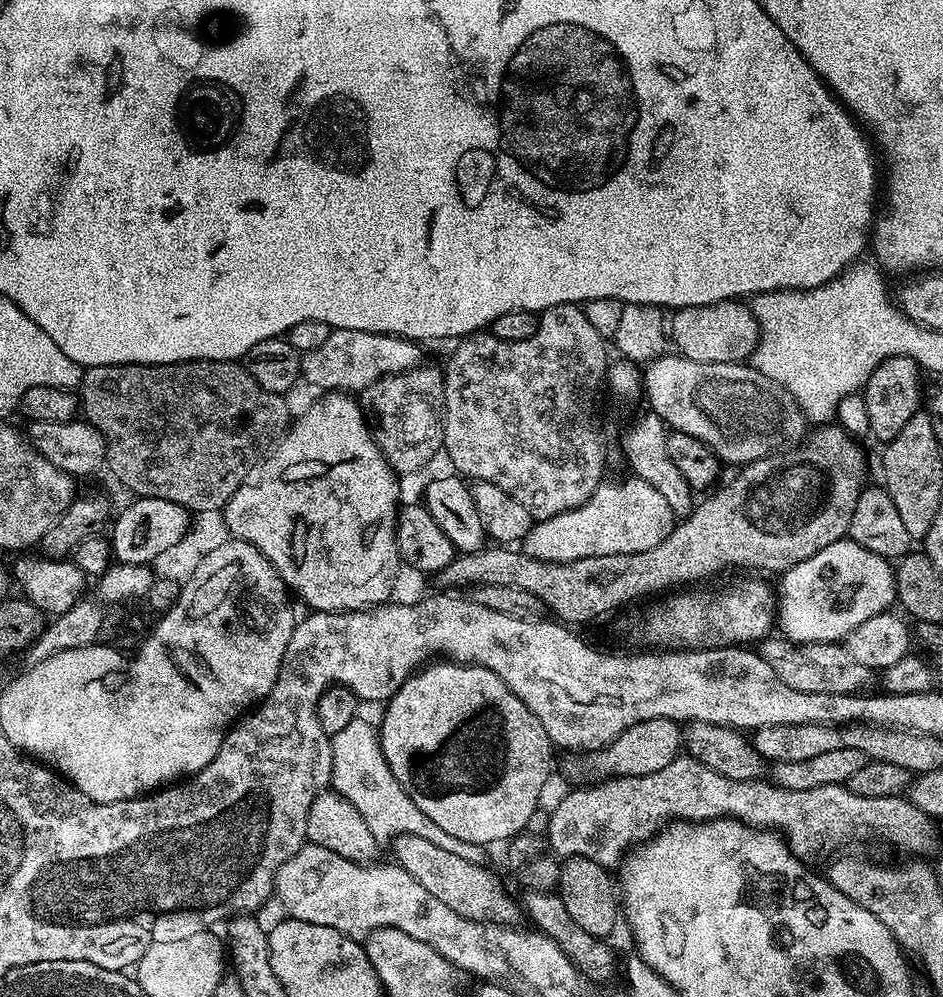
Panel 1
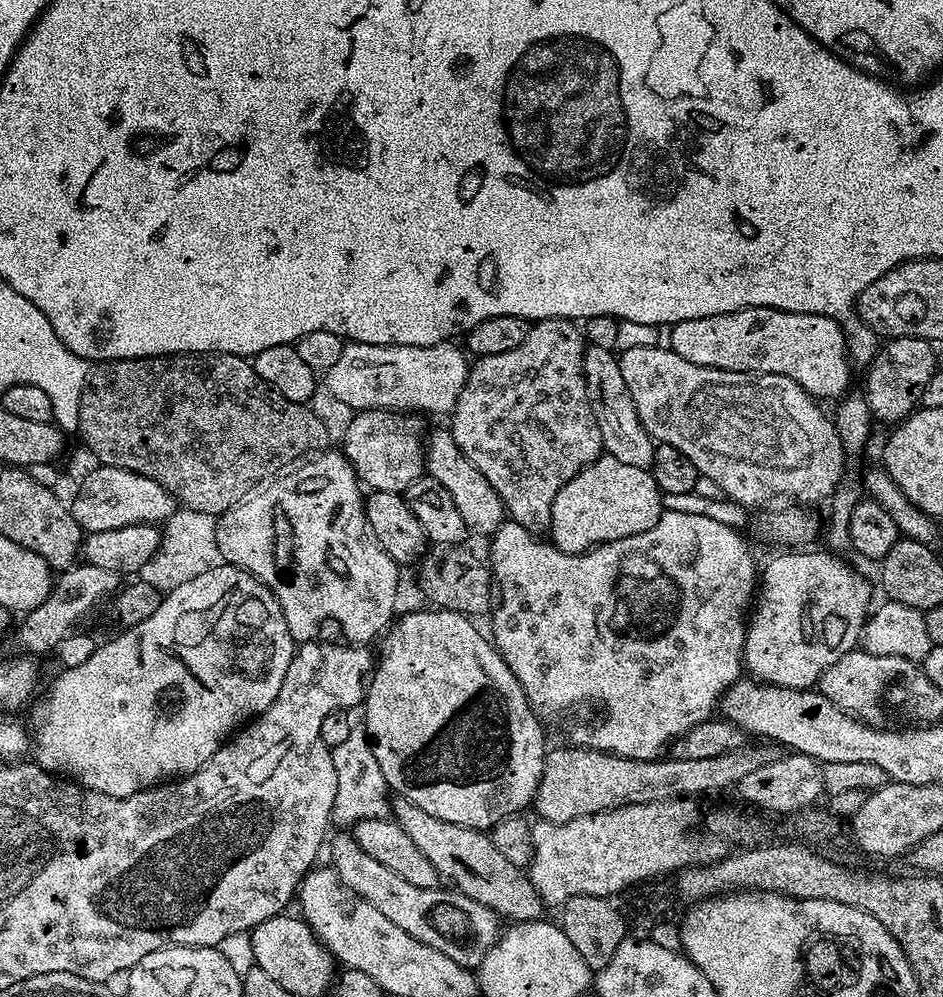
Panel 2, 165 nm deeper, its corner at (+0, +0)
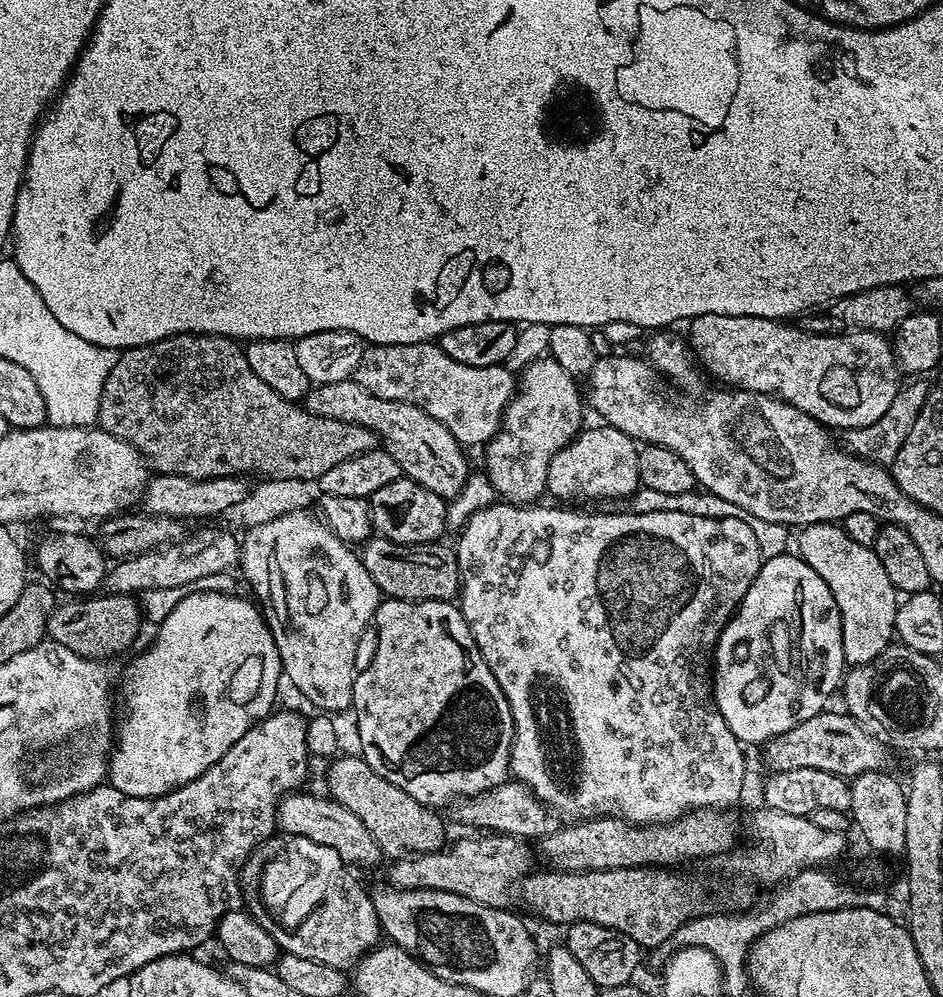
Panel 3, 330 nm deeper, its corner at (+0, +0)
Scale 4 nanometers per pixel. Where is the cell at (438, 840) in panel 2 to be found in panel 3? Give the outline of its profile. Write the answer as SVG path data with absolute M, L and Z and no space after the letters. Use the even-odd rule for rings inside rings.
M337 755L328 765L330 766L328 768L327 795L331 799L338 801L342 806L346 806L346 810L350 810L350 814L355 814L360 819L363 825L366 826L366 830L370 830L374 842L378 842L381 853L385 857L400 858L405 854L436 852L439 848L445 847L444 824L440 821L439 814L436 813L439 811L435 807L410 798L410 794L406 794L406 790L394 786L394 782L386 782L386 778L382 778L376 773L365 762L363 756Z

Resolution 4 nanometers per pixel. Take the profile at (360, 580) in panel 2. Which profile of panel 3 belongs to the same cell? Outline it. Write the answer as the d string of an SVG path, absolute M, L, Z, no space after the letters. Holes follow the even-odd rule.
M303 510L282 514L281 517L274 518L273 521L266 522L264 525L256 525L248 528L240 540L240 563L239 571L244 571L244 576L248 579L248 584L252 587L251 595L258 601L259 607L266 613L268 629L272 631L274 642L278 646L280 655L280 667L283 675L313 704L316 710L321 713L333 714L344 709L351 709L352 706L352 683L356 681L358 663L356 664L356 651L360 648L360 639L364 636L364 631L369 631L373 623L376 608L380 605L382 593L374 579L367 573L366 566L363 565L361 557L349 545L344 544L339 538L324 525L323 519L315 511Z

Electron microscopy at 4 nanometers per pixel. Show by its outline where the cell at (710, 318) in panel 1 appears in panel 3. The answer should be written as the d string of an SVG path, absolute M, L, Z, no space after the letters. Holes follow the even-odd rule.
M702 314L695 316L687 325L686 339L688 347L692 349L692 355L696 357L699 367L705 373L709 372L716 380L721 380L724 386L739 386L745 392L765 392L768 396L779 396L781 400L785 400L787 404L792 404L798 410L802 410L806 414L810 414L810 418L814 418L818 423L827 426L829 429L847 430L850 428L861 428L862 426L870 426L870 422L878 422L878 418L882 418L882 414L886 414L886 410L890 410L890 402L894 402L894 398L900 392L902 387L902 369L896 362L896 354L892 351L892 345L887 335L879 332L849 332L846 336L815 336L809 332L803 332L799 326L792 328L788 322L778 320L767 320L766 318L758 318L757 316L731 316L730 314Z

